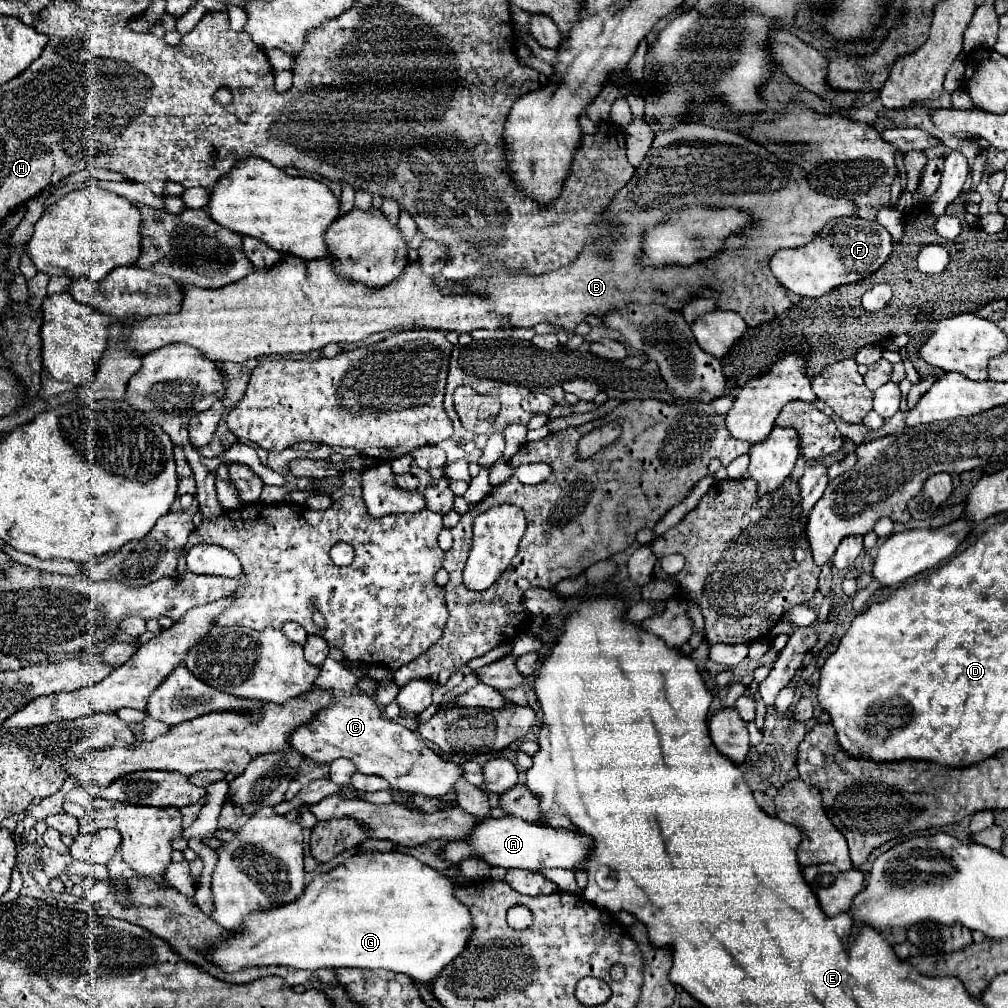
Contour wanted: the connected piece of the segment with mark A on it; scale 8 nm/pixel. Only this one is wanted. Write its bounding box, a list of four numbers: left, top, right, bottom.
[442,817,590,889]

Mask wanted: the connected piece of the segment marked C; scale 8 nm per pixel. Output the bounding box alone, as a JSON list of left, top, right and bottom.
[288,659,464,799]

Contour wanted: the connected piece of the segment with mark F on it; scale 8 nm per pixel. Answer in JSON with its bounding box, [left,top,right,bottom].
[770,217,892,297]

